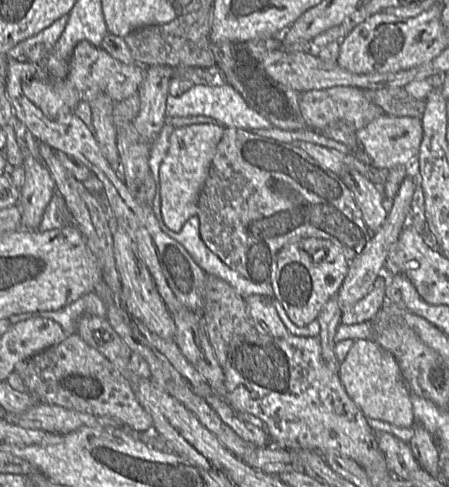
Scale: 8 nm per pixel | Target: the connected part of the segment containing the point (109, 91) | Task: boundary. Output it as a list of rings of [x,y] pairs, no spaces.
[[[81,41],[75,46],[68,63],[66,80],[77,90],[81,101],[87,103],[95,99],[99,93],[105,93],[113,103],[119,103],[138,92],[146,74],[146,67],[124,64],[88,41]]]

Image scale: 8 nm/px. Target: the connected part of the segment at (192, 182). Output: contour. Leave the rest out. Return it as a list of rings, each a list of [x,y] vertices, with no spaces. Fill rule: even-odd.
[[[193,124],[177,127],[171,134],[168,152],[159,169],[161,214],[171,230],[180,231],[189,218],[197,215],[199,195],[225,129],[221,124]]]

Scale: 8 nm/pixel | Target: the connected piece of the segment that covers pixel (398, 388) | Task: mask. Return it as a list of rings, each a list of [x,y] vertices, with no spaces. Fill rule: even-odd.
[[[358,339],[339,365],[339,378],[349,397],[365,416],[409,428],[416,424],[411,391],[395,357],[373,339]]]

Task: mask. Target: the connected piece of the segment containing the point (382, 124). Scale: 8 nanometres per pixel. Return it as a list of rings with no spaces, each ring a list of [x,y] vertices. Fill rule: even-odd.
[[[383,114],[357,132],[360,148],[367,154],[371,164],[378,169],[390,170],[399,165],[411,164],[417,157],[423,138],[421,118],[394,117]]]

